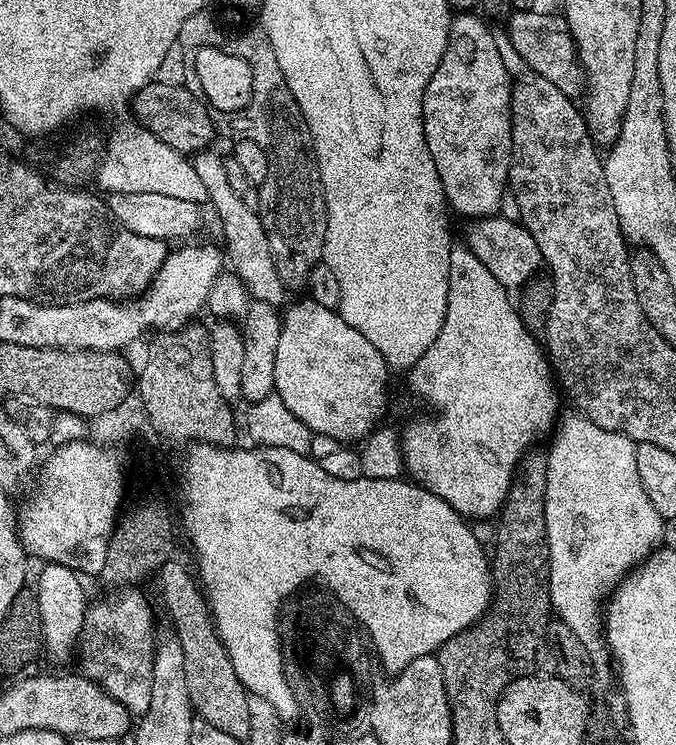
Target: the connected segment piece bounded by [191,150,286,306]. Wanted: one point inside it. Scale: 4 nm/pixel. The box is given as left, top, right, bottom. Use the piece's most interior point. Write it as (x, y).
(244, 235)

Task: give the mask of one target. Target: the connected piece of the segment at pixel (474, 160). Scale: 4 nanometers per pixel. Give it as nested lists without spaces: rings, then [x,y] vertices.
[[[464,10],[453,15],[450,26],[450,38],[446,46],[446,54],[442,54],[442,62],[438,62],[438,70],[430,78],[430,86],[424,91],[422,114],[424,115],[424,133],[426,146],[430,146],[430,158],[434,158],[434,166],[438,170],[438,178],[444,187],[444,199],[447,207],[460,216],[468,216],[469,221],[491,218],[501,211],[501,204],[509,187],[508,172],[512,169],[512,85],[513,77],[509,76],[506,66],[502,66],[502,54],[498,54],[498,45],[494,42],[494,34],[489,21],[483,15],[475,16],[472,10]]]

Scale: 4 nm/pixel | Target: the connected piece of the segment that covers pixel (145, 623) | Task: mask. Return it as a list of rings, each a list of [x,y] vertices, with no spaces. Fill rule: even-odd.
[[[124,590],[113,600],[100,600],[89,603],[88,613],[84,616],[84,625],[78,641],[79,671],[95,684],[101,684],[108,695],[123,706],[133,718],[141,718],[146,714],[150,702],[151,668],[154,651],[152,638],[152,608],[144,601],[140,590]]]

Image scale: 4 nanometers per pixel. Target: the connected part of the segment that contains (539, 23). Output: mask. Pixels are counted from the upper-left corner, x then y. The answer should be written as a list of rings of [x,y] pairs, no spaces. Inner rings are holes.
[[[516,10],[507,17],[506,31],[510,42],[514,42],[514,50],[526,58],[529,69],[535,75],[546,78],[546,82],[554,82],[562,94],[576,98],[585,91],[584,67],[580,64],[580,54],[576,51],[576,40],[572,37],[570,26],[563,15],[541,10]]]

